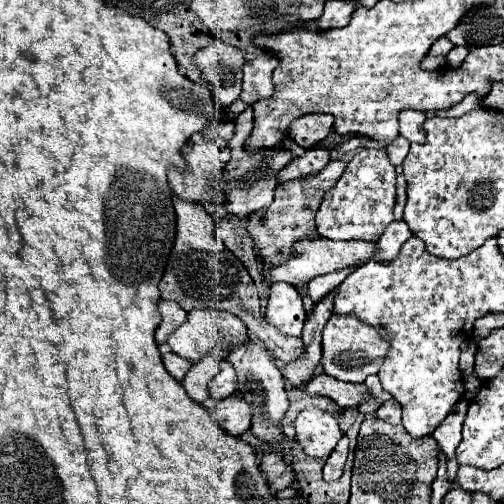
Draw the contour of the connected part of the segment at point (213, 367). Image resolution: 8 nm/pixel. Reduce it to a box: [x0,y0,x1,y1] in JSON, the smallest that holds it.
[182,354,218,406]

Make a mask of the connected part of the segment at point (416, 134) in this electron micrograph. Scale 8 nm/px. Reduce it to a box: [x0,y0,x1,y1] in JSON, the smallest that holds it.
[400,110,426,142]

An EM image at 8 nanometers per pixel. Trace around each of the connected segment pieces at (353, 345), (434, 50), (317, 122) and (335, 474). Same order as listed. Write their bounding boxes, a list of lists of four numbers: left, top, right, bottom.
[[322,314,390,382],[430,38,454,56],[288,114,334,148],[324,436,348,480]]

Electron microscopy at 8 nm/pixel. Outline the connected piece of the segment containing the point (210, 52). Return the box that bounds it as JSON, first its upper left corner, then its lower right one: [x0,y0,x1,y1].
[194,40,246,108]

